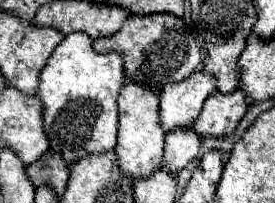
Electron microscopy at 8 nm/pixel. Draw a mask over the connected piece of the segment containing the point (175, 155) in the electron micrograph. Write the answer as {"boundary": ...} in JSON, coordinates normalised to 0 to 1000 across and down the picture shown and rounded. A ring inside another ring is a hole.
{"boundary":[[[644,635],[600,685],[600,813],[585,823],[607,852],[651,852],[687,793],[724,764],[731,695],[695,635]]]}

